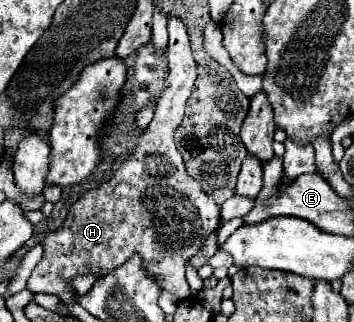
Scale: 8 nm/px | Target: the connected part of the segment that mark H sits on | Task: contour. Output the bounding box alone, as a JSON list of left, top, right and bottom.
[28,17,220,305]

